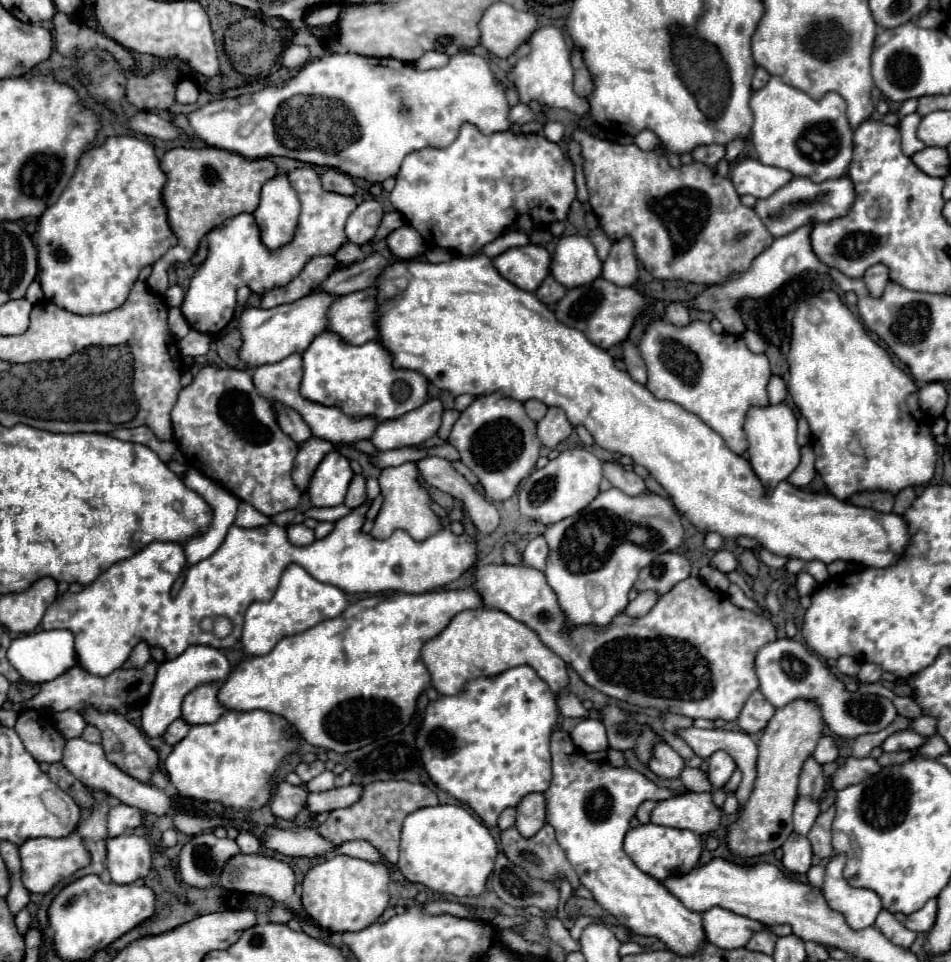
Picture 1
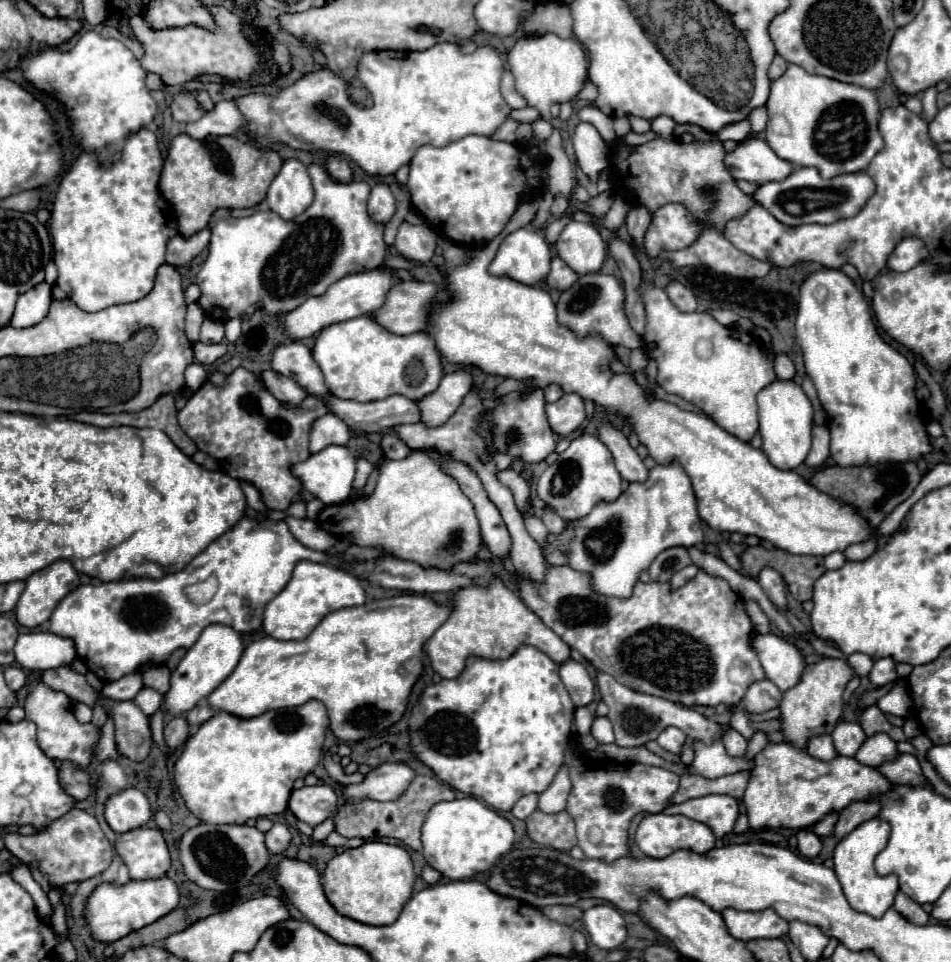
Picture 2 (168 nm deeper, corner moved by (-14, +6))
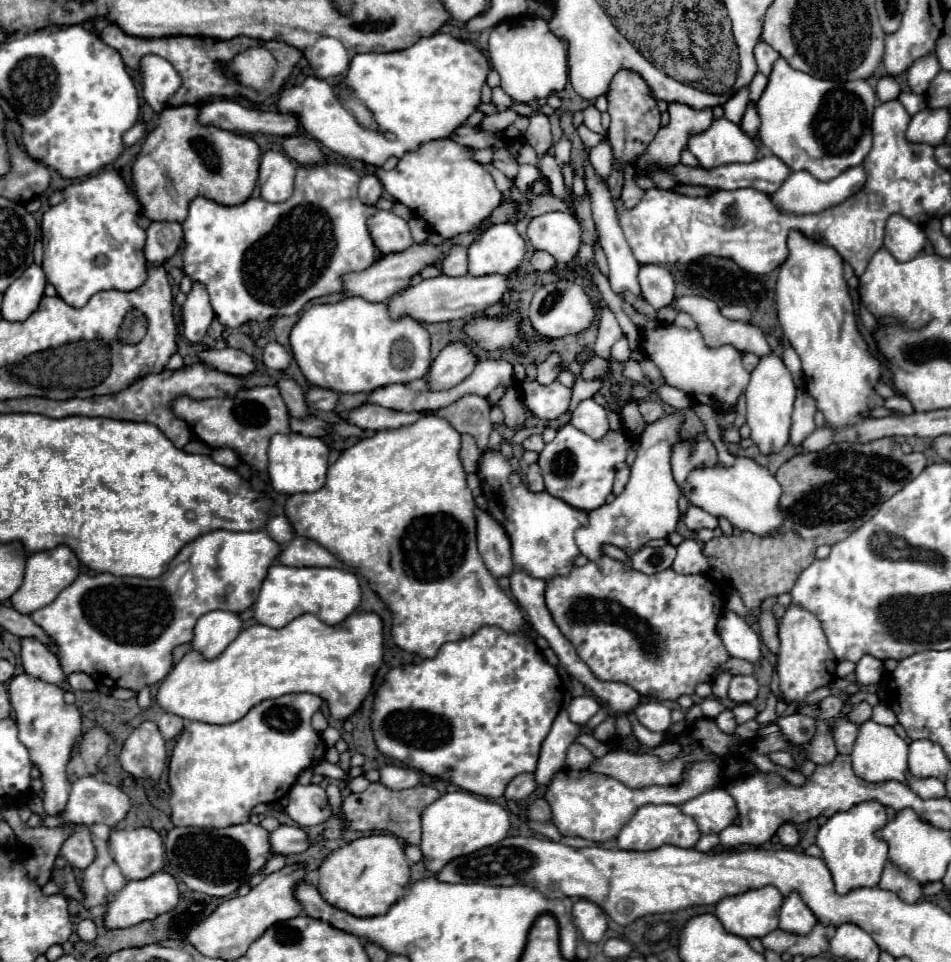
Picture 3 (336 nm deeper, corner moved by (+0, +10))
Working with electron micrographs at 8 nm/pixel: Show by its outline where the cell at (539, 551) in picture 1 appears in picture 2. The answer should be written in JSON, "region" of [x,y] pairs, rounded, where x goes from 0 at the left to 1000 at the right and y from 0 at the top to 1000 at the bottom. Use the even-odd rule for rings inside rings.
{"region":[[[572,528],[568,538],[570,538],[572,547],[576,549],[576,553],[583,553],[583,555],[591,553],[591,551],[593,551],[593,547],[595,547],[595,543],[587,536],[587,532],[583,532],[583,530],[578,530],[578,528]]]}

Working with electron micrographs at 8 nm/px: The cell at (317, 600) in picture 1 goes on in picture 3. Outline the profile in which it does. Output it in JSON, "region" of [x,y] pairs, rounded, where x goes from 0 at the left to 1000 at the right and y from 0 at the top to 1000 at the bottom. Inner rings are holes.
{"region":[[[286,586],[271,624],[267,628],[267,642],[271,649],[284,653],[299,653],[309,642],[326,636],[336,640],[343,649],[358,649],[379,628],[379,607],[374,597],[358,590],[307,590],[299,586]]]}

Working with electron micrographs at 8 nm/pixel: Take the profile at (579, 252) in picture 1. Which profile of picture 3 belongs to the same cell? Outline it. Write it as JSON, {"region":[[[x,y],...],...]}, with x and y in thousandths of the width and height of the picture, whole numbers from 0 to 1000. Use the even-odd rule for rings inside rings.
{"region":[[[576,220],[559,227],[553,245],[564,260],[578,262],[587,274],[597,274],[606,268],[612,254],[610,233],[595,220]]]}

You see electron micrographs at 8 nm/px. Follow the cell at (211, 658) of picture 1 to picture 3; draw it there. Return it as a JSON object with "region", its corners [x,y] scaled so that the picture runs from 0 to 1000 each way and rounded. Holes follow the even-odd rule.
{"region":[[[225,634],[208,642],[204,651],[204,663],[202,663],[202,676],[208,678],[217,686],[229,684],[238,672],[252,659],[252,642],[250,638]]]}

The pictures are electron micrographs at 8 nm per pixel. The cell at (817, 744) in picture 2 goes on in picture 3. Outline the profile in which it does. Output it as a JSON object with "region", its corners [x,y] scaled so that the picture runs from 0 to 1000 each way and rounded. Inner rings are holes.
{"region":[[[835,740],[835,742],[829,742],[829,744],[820,744],[816,751],[818,751],[818,755],[822,757],[822,761],[826,763],[826,767],[833,773],[845,775],[845,773],[850,773],[856,767],[858,748],[841,742],[841,740]]]}

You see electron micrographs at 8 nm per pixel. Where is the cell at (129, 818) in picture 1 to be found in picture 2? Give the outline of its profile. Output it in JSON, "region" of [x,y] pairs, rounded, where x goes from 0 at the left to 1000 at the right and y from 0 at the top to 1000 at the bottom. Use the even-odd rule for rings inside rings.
{"region":[[[130,819],[109,834],[109,850],[122,867],[147,861],[158,848],[158,834],[145,819]]]}

